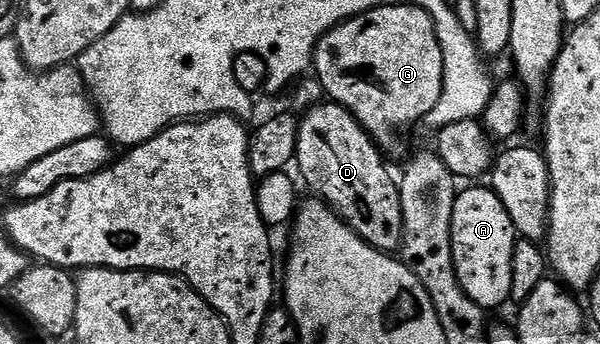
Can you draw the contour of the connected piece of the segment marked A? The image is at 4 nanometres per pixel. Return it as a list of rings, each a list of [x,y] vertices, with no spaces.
[[[469,185],[458,194],[454,203],[453,220],[450,222],[453,242],[454,269],[467,297],[475,305],[490,309],[506,302],[511,293],[511,257],[519,241],[503,201],[488,186]]]

